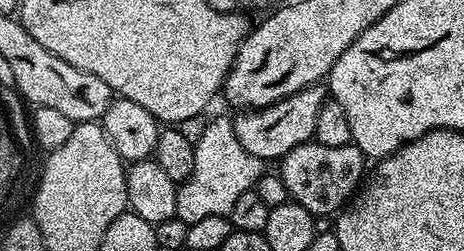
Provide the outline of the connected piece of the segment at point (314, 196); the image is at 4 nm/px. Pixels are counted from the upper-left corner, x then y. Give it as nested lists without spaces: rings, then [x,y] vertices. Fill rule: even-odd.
[[[311,139],[300,147],[292,147],[288,155],[280,158],[281,165],[280,176],[292,200],[313,213],[315,218],[322,219],[329,213],[337,214],[355,196],[367,172],[368,159],[353,143],[344,147],[324,147],[324,143]]]

